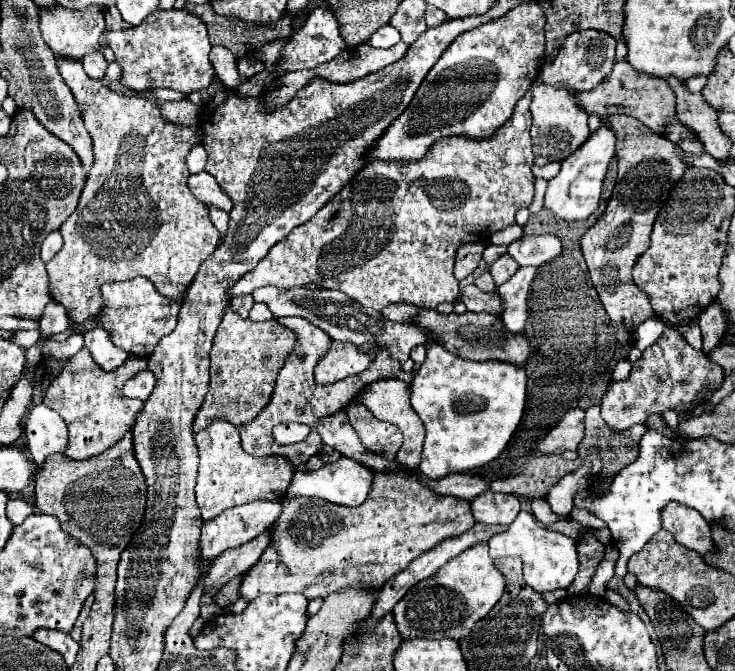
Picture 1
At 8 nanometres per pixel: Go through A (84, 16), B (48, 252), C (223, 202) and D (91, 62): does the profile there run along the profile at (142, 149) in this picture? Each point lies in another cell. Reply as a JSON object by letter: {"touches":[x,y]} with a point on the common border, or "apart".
{"A":{"touches":[68,58]},"B":{"touches":[60,248]},"C":{"touches":[193,193]},"D":{"touches":[87,74]}}

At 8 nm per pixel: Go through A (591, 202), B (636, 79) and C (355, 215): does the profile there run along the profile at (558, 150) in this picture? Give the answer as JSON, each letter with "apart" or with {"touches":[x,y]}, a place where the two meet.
{"A":{"touches":[577,148]},"B":{"touches":[580,105]},"C":{"touches":[531,125]}}

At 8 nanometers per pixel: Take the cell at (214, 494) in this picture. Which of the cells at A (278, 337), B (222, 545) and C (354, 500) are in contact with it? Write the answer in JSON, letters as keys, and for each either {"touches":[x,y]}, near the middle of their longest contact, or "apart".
{"A":{"touches":[216,420]},"B":{"touches":[242,504]},"C":{"touches":[289,484]}}

